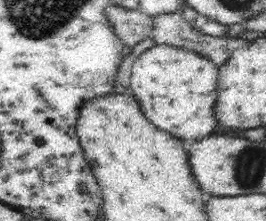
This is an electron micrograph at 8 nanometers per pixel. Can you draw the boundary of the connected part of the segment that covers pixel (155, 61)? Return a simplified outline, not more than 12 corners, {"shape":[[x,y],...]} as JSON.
{"shape":[[158,44],[130,88],[154,126],[210,136],[218,68]]}

